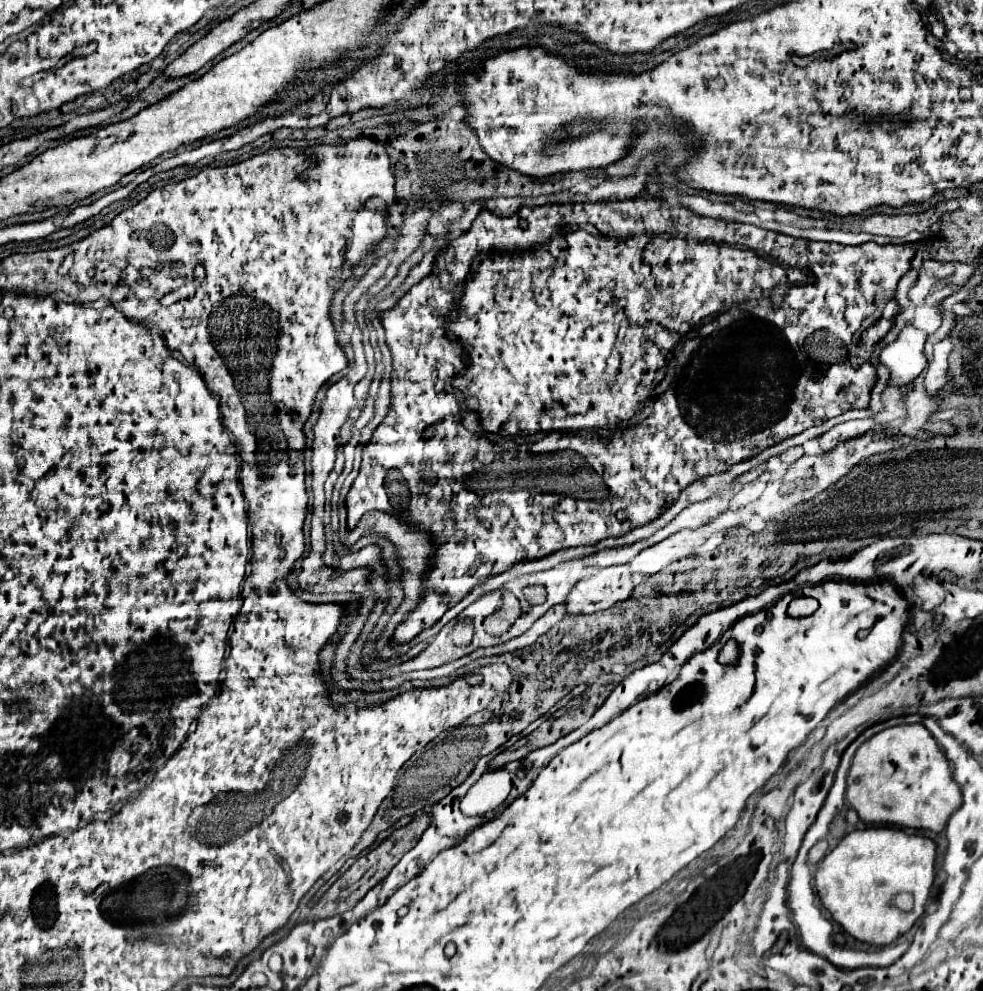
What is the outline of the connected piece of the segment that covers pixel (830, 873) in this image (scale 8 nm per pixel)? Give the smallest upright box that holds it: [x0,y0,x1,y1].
[814,827,936,945]

